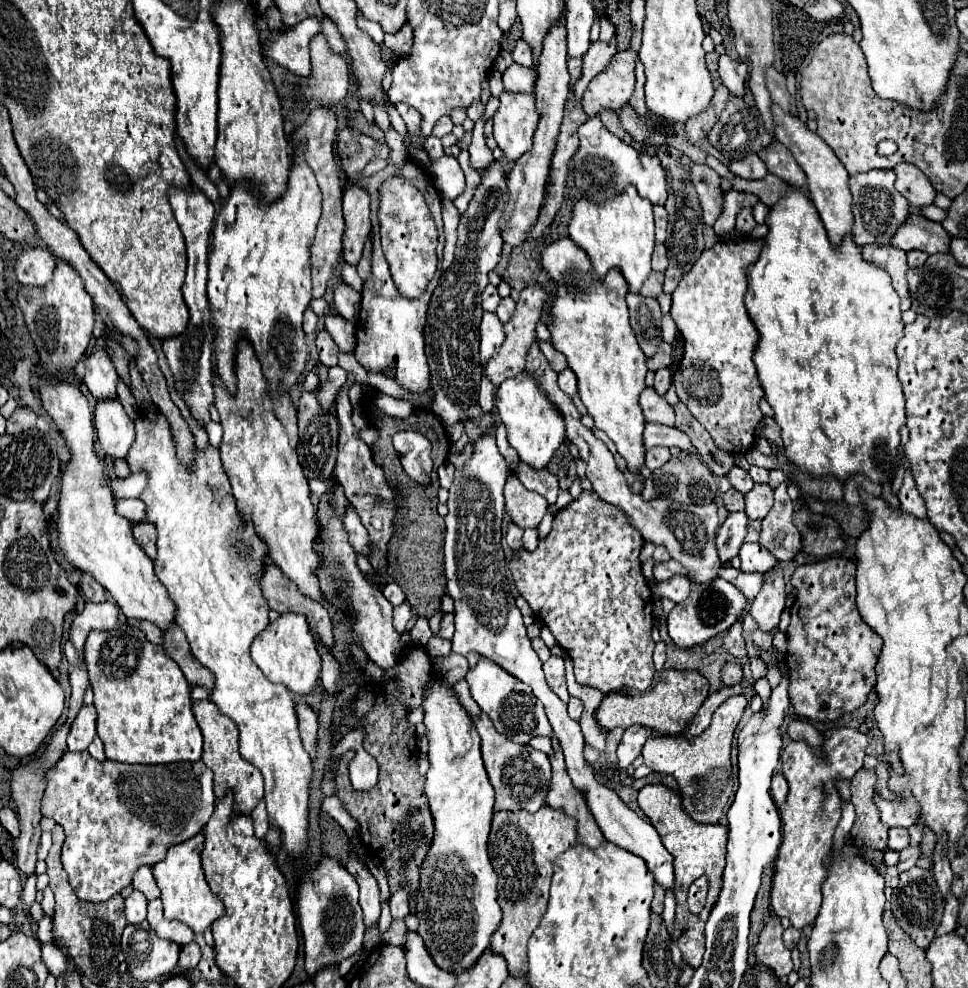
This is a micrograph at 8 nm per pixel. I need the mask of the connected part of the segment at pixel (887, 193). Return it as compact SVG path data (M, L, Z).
M872 169L872 171L856 173L850 177L850 191L854 195L852 213L856 221L852 229L852 239L856 245L860 247L868 243L888 245L896 227L900 227L904 219L908 217L908 201L896 191L894 181L896 181L896 173L884 171L884 169Z

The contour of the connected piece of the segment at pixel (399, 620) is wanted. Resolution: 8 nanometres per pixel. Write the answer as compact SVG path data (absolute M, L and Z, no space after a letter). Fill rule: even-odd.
M404 601L402 605L394 607L394 627L398 633L406 631L406 623L412 619L412 607Z

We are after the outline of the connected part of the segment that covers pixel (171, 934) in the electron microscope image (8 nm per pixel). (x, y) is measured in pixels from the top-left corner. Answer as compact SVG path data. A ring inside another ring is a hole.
M152 899L148 903L148 923L150 923L152 931L156 931L156 935L160 935L160 939L174 941L180 947L194 939L194 933L190 931L188 925L184 925L180 921L164 919L164 915L162 915L162 901L160 899Z

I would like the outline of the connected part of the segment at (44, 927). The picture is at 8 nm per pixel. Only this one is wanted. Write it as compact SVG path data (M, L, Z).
M45 915L38 922L37 936L39 937L42 944L46 944L47 942L54 943L54 939L52 937L52 918Z

